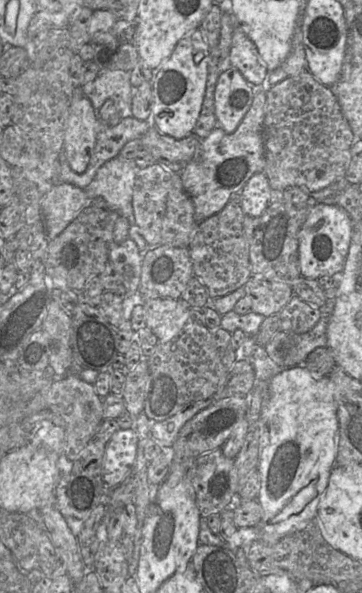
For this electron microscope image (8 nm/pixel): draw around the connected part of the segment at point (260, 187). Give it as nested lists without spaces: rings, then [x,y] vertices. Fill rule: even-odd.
[[[263,172],[255,173],[241,190],[240,207],[245,215],[259,217],[269,206],[271,188]]]

